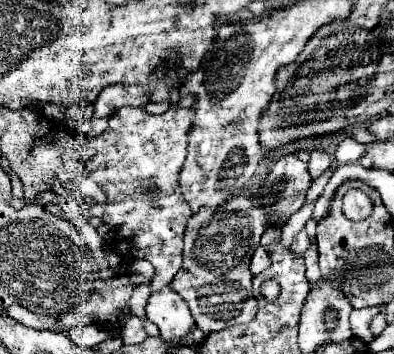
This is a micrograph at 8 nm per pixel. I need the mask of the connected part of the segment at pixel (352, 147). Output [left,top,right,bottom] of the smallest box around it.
[335,138,365,166]

